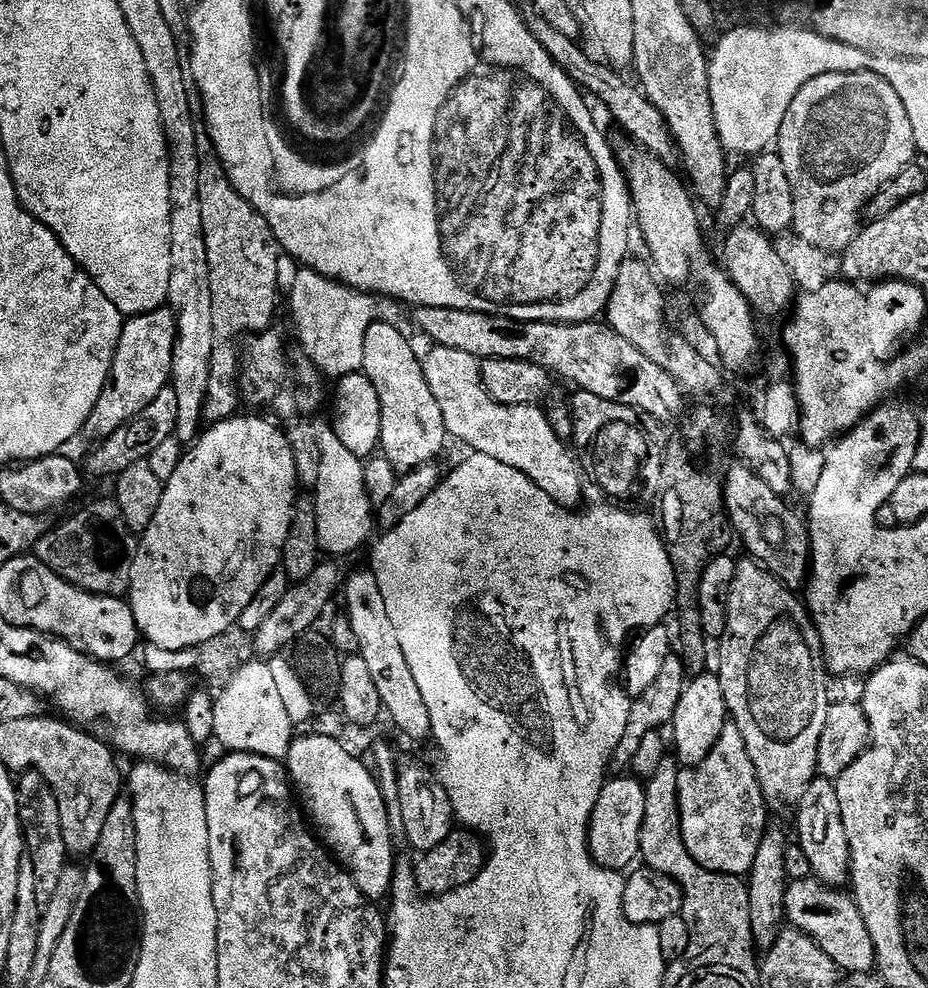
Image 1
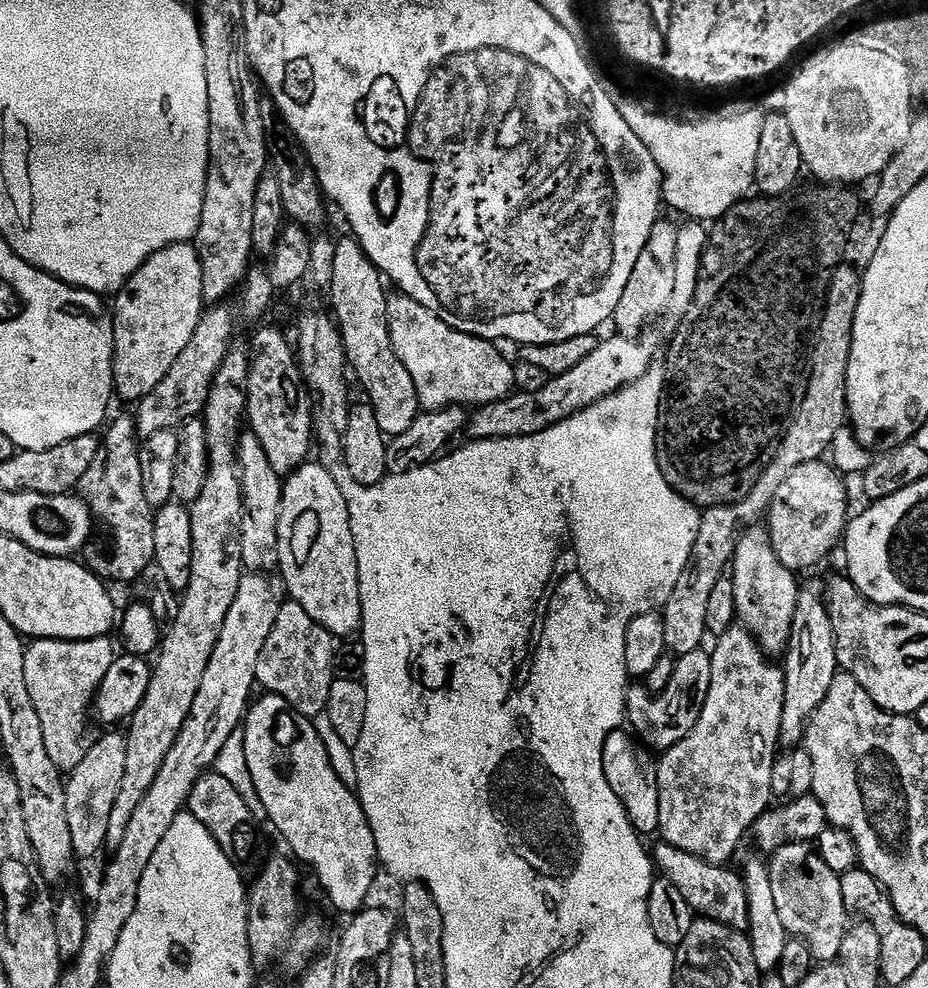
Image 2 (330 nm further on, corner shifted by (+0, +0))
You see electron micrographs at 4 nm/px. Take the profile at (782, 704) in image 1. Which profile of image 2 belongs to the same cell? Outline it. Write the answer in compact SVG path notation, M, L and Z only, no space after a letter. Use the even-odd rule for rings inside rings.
M757 526L744 533L738 542L736 553L732 555L730 575L734 582L739 623L748 629L765 656L783 657L788 650L788 640L792 637L792 623L801 585L796 584L797 573L778 562L772 543L768 541L767 527Z

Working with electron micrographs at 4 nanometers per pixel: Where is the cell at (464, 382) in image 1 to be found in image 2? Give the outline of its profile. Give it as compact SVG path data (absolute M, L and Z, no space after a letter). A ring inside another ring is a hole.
M403 294L388 297L388 325L394 350L410 378L414 378L421 409L437 412L440 408L481 406L502 399L500 388L488 370L507 371L510 364L488 341L491 339L453 326L443 316L426 310L426 306L418 306L414 298Z

